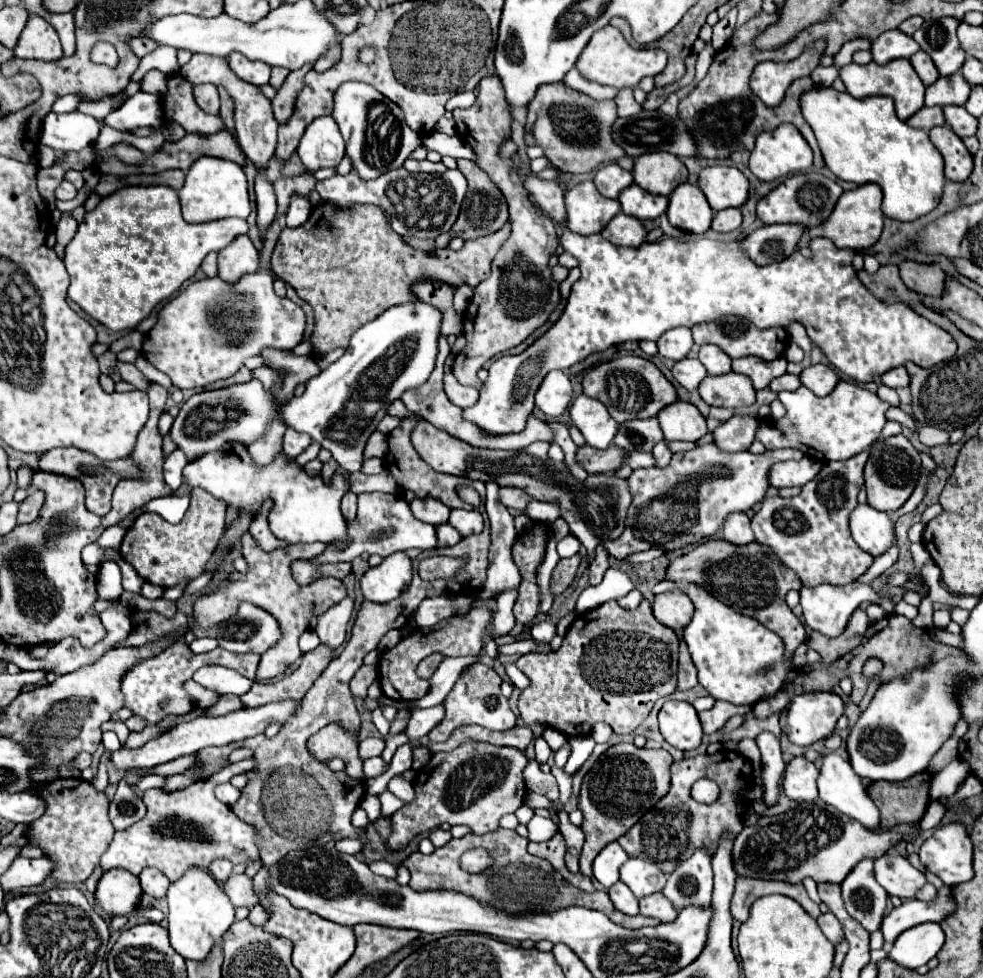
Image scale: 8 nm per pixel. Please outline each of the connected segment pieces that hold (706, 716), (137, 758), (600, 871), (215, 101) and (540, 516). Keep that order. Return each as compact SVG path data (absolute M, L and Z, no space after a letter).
M716 701L716 705L708 711L702 711L698 713L700 717L700 723L702 723L702 729L706 735L710 733L716 733L724 727L724 723L732 717L732 715L746 715L748 711L752 711L748 705L732 705L728 701Z
M280 701L280 703L262 705L258 709L238 709L238 711L222 715L222 717L198 717L194 721L176 725L174 729L158 735L156 739L148 741L146 745L138 747L138 749L126 749L126 747L122 747L122 749L114 751L112 753L112 763L120 771L150 769L150 767L168 763L172 759L178 759L182 755L194 755L200 749L210 747L210 745L228 745L230 741L240 741L240 739L246 739L246 737L254 737L254 735L262 733L272 721L284 723L286 717L290 717L290 713L294 713L296 707L298 707L298 701Z
M614 841L610 845L606 845L598 857L594 859L594 877L608 889L612 887L620 877L618 877L618 869L622 867L622 863L628 861L626 851Z
M196 85L194 87L194 97L196 97L196 103L202 111L206 111L210 115L218 115L220 99L218 99L216 85Z
M530 501L524 509L524 515L528 515L532 521L552 521L554 519L554 509L548 503Z

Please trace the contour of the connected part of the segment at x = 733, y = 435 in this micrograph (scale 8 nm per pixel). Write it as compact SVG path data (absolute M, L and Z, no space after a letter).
M734 415L714 429L714 441L722 451L748 451L756 439L760 419L754 415Z

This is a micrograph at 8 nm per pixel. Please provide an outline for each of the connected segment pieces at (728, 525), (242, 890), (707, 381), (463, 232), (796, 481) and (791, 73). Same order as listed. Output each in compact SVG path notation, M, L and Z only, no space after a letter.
M732 513L724 523L722 537L724 541L738 545L738 547L752 543L754 533L750 533L750 519L746 517L746 513Z
M230 875L224 885L224 893L230 897L234 907L254 907L258 905L258 893L248 875Z
M706 375L698 385L700 397L714 407L746 407L756 401L756 389L746 375Z
M458 159L458 169L468 179L468 193L464 197L458 221L454 223L454 229L448 233L450 239L462 237L464 241L468 241L468 239L478 239L478 237L496 233L508 221L508 203L506 203L502 191L492 183L492 179L486 175L486 171L482 171L474 161Z
M804 456L799 461L780 462L774 465L768 473L768 483L776 489L780 487L794 487L794 485L806 485L810 479L814 479L820 471L822 463L810 457Z
M818 39L794 61L758 63L752 73L752 79L750 79L750 87L752 87L754 95L760 97L768 107L776 107L784 99L786 89L792 85L792 81L796 81L800 77L808 77L812 73L812 69L816 69L820 65L824 47L826 47L826 41Z

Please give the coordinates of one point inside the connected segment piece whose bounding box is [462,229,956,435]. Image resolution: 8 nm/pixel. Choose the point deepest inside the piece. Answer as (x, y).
(624, 294)

